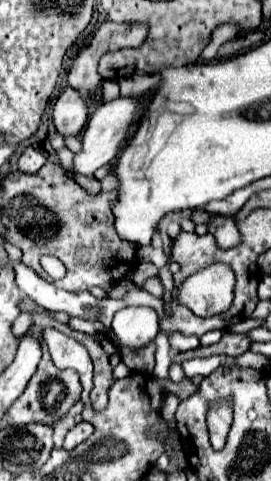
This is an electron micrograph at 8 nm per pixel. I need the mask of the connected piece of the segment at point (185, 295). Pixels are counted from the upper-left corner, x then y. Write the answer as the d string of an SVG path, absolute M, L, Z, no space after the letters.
M212 264L212 268L192 274L180 288L180 302L186 306L198 304L198 308L190 308L198 316L224 312L231 306L233 298L234 276L226 264Z

